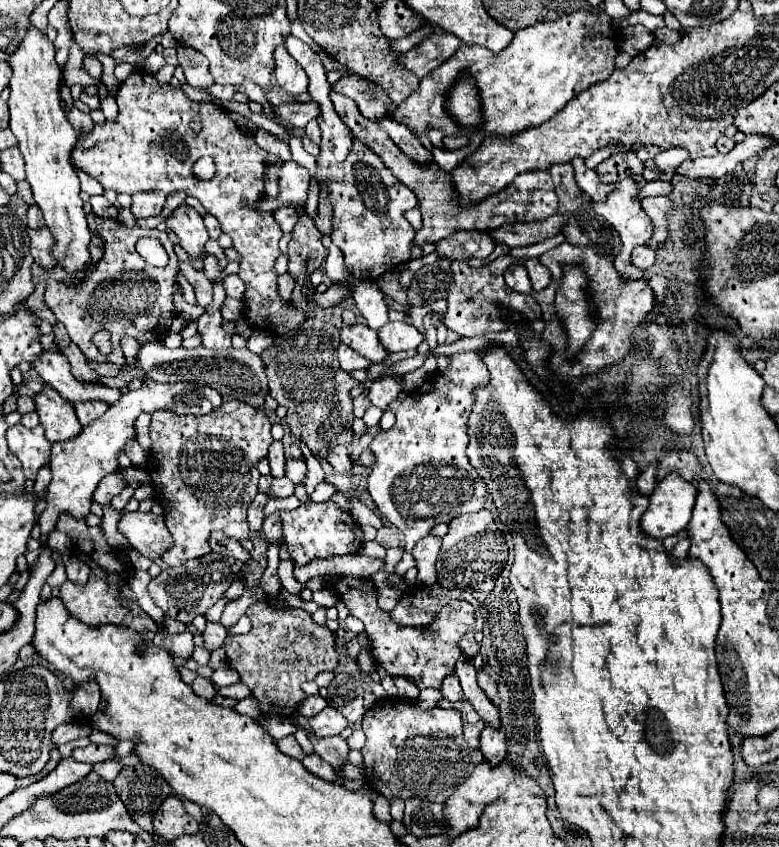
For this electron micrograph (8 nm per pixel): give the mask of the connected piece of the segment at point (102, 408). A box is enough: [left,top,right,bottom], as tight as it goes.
[72,400,108,426]

